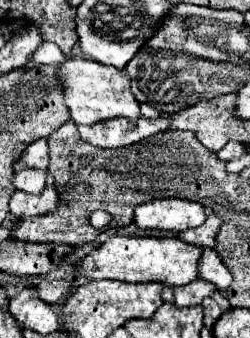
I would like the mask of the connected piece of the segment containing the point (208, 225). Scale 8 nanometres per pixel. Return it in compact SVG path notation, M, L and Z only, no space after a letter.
M211 214L205 224L201 224L199 228L193 228L193 230L185 230L185 232L179 232L177 238L187 242L187 244L195 244L195 246L203 246L203 248L213 248L215 246L215 236L221 228L221 220Z

